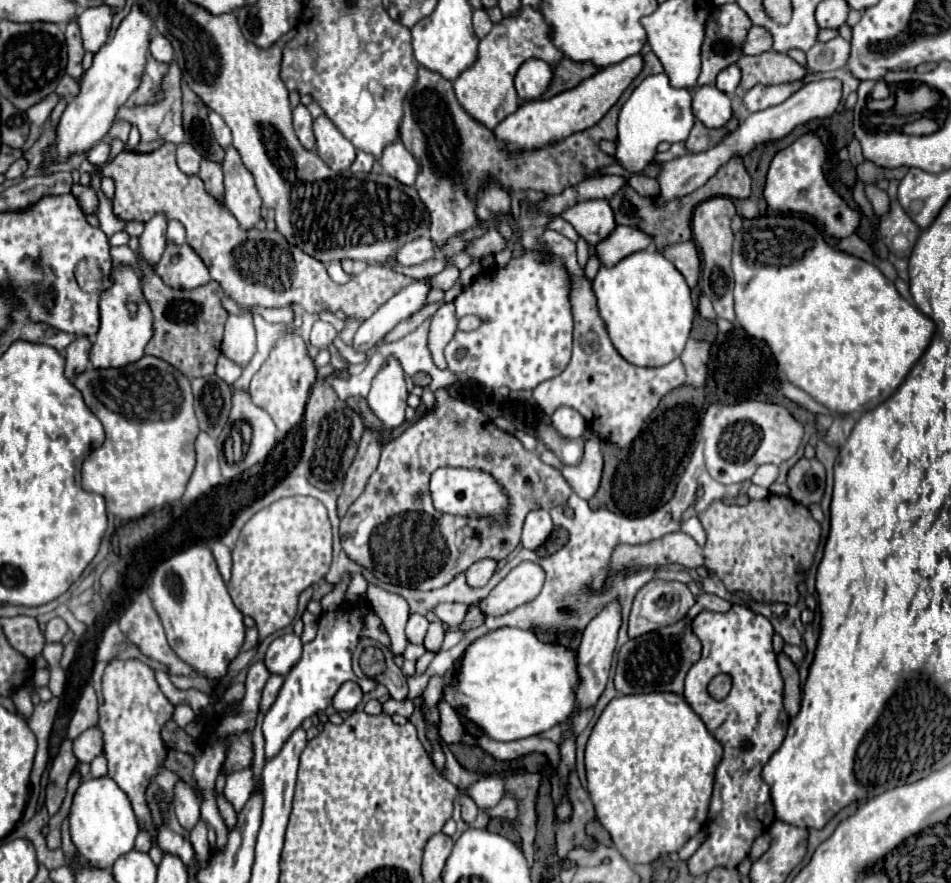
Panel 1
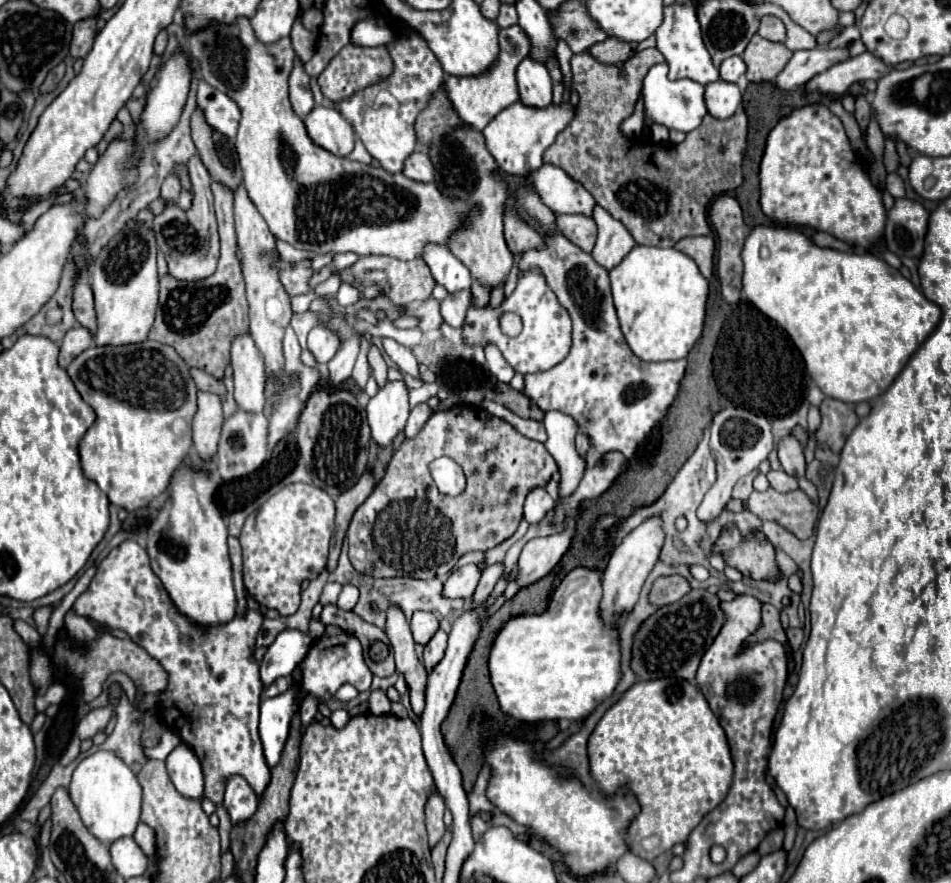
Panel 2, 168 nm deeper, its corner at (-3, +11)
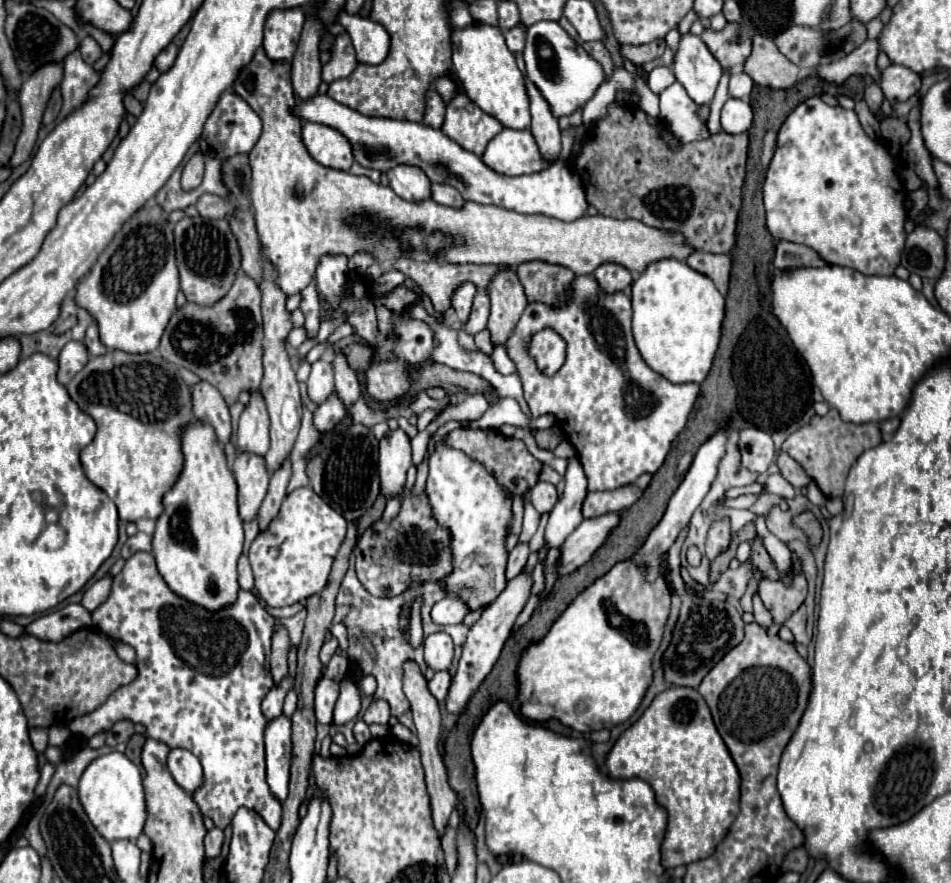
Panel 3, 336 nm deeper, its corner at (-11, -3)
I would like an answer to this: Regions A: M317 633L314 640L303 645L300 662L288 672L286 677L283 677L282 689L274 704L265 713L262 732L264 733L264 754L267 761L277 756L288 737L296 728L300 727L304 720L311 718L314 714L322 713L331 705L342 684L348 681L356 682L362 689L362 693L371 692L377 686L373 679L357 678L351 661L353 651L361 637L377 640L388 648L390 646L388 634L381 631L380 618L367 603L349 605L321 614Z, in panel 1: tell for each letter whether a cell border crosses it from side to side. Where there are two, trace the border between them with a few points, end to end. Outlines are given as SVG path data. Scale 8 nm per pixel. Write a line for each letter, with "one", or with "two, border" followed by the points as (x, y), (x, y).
A: one

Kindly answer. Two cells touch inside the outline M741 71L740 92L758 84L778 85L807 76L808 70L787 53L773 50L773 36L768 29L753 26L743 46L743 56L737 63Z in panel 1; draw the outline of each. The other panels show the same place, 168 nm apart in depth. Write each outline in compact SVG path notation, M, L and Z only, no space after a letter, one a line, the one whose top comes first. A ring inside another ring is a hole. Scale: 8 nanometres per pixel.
M753 26L748 31L745 44L743 46L743 55L758 55L773 49L773 36L768 29Z
M773 49L758 55L743 55L737 63L741 71L740 92L758 84L778 85L807 76L808 70L787 53Z

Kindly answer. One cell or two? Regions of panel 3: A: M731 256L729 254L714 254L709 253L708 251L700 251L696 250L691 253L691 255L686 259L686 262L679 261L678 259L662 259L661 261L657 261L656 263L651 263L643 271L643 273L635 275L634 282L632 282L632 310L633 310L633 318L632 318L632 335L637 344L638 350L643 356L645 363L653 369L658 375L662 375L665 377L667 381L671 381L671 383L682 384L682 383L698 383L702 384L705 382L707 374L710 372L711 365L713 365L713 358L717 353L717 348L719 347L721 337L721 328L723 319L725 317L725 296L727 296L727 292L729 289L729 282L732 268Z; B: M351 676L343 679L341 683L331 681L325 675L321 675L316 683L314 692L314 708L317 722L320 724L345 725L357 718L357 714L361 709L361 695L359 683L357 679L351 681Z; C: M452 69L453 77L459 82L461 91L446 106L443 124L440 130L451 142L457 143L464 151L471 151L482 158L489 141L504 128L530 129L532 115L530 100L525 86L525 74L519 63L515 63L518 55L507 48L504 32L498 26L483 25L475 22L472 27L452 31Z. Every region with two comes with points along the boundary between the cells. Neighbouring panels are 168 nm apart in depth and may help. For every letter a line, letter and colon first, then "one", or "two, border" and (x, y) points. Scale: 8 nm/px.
A: two, border (685, 262), (704, 274), (724, 296)
B: two, border (340, 683), (339, 694), (332, 709), (332, 722)
C: two, border (461, 91), (483, 110), (504, 127)

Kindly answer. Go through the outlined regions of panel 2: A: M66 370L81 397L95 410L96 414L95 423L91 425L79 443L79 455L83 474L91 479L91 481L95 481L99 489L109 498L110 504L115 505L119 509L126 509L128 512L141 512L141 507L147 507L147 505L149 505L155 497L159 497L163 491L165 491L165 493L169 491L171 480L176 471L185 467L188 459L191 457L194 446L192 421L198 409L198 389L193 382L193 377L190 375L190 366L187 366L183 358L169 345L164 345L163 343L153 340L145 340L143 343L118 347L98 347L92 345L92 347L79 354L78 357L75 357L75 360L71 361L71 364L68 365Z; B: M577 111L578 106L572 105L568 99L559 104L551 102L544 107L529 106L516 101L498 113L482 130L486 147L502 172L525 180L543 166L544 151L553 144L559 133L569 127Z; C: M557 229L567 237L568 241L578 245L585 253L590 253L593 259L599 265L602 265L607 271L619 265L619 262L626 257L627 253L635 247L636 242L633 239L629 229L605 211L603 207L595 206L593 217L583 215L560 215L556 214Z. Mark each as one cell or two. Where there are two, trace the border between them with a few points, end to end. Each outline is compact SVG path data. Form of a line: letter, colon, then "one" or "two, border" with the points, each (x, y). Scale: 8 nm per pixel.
A: one
B: one
C: two, border (591, 218), (594, 220), (596, 228), (596, 237), (591, 253)

